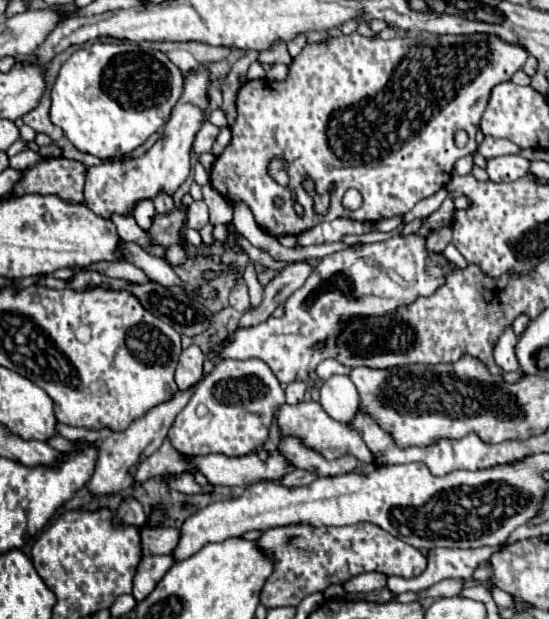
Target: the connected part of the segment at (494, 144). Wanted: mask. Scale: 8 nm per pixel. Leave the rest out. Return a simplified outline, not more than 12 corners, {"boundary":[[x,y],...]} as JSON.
{"boundary":[[485,137],[479,153],[485,159],[519,153],[511,141]]}

